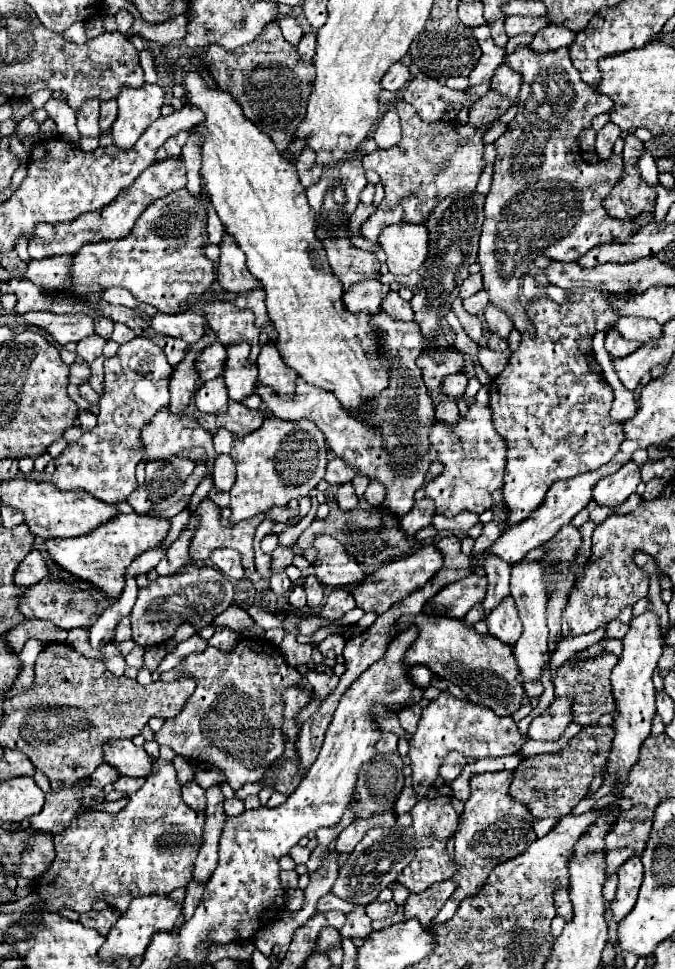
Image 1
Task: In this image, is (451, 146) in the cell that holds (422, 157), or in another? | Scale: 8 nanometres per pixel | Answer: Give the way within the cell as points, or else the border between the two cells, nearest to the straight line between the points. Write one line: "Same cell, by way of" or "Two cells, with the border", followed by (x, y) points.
Same cell, by way of (437, 155)

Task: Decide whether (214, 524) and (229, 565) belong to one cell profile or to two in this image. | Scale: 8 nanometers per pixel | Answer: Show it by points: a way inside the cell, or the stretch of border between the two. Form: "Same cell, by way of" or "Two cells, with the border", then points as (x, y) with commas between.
Two cells, with the border (206, 561), (211, 557), (211, 554), (215, 550), (218, 550), (219, 548), (235, 549), (241, 555), (244, 573), (246, 574), (247, 578)

